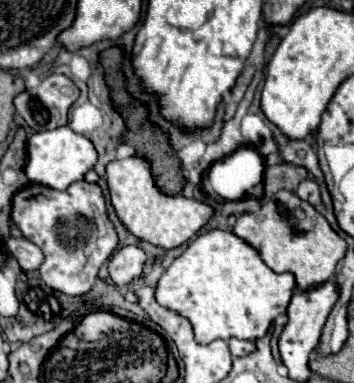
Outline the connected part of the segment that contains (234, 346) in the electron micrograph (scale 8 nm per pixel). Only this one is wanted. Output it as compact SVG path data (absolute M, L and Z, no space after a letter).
M230 339L228 347L234 357L244 357L244 355L250 355L256 351L254 341L242 341L242 339Z

